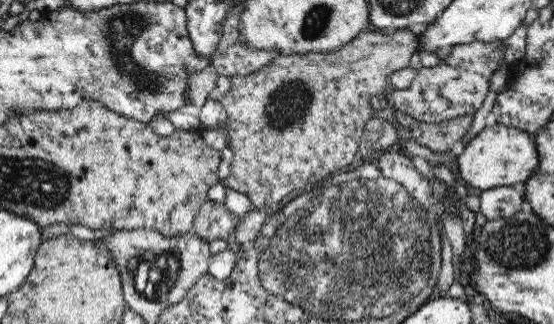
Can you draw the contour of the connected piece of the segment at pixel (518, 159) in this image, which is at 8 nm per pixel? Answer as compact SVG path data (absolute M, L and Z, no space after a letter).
M497 123L496 126L486 126L474 138L470 138L464 150L456 156L452 169L459 178L472 188L480 190L494 187L512 186L523 183L538 164L533 134Z

